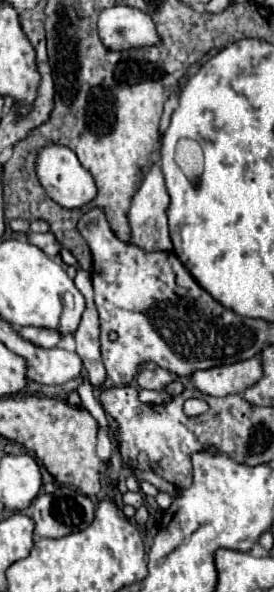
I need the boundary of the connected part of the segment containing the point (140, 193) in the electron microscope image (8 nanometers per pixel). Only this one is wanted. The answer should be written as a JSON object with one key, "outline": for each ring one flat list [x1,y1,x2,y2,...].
{"outline":[[152,165,148,175,144,177,140,189,136,191,130,211,128,211,128,221,132,227,132,241,134,245,146,249,146,251,172,251,172,241,168,237,168,219,166,219,166,207,168,207,168,193,164,187,164,175,158,165]]}

